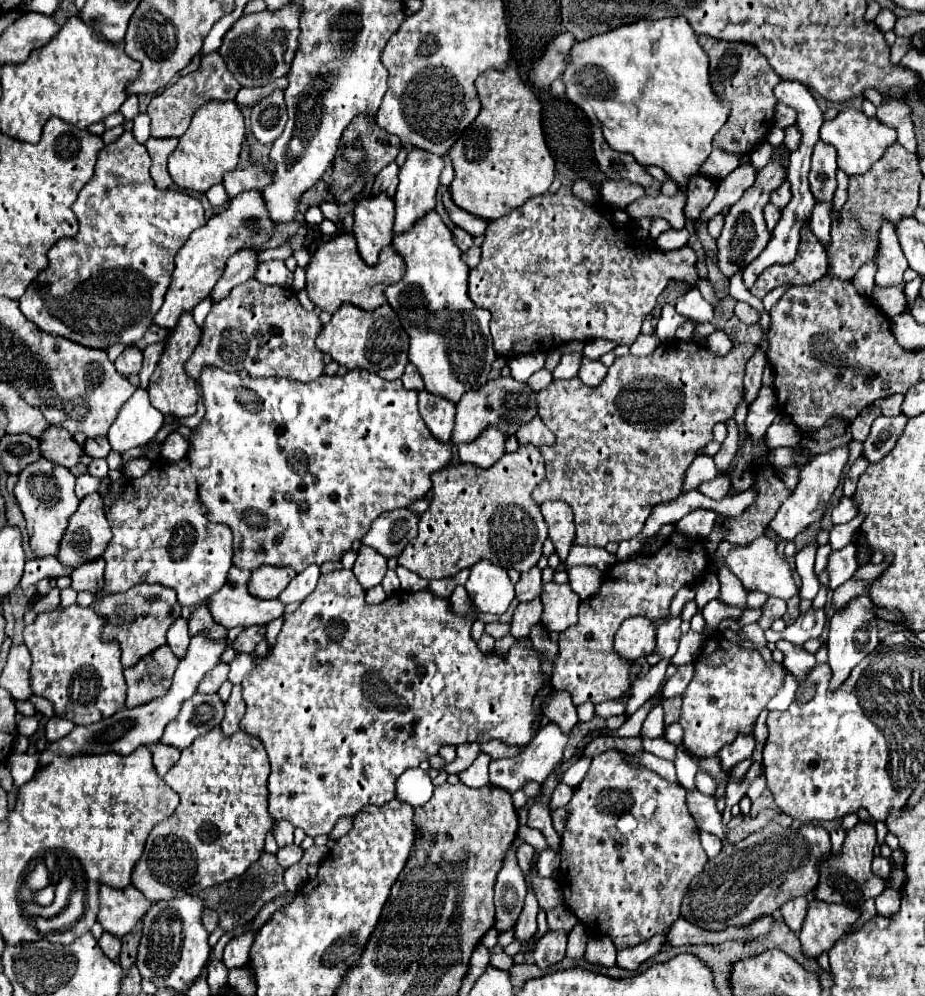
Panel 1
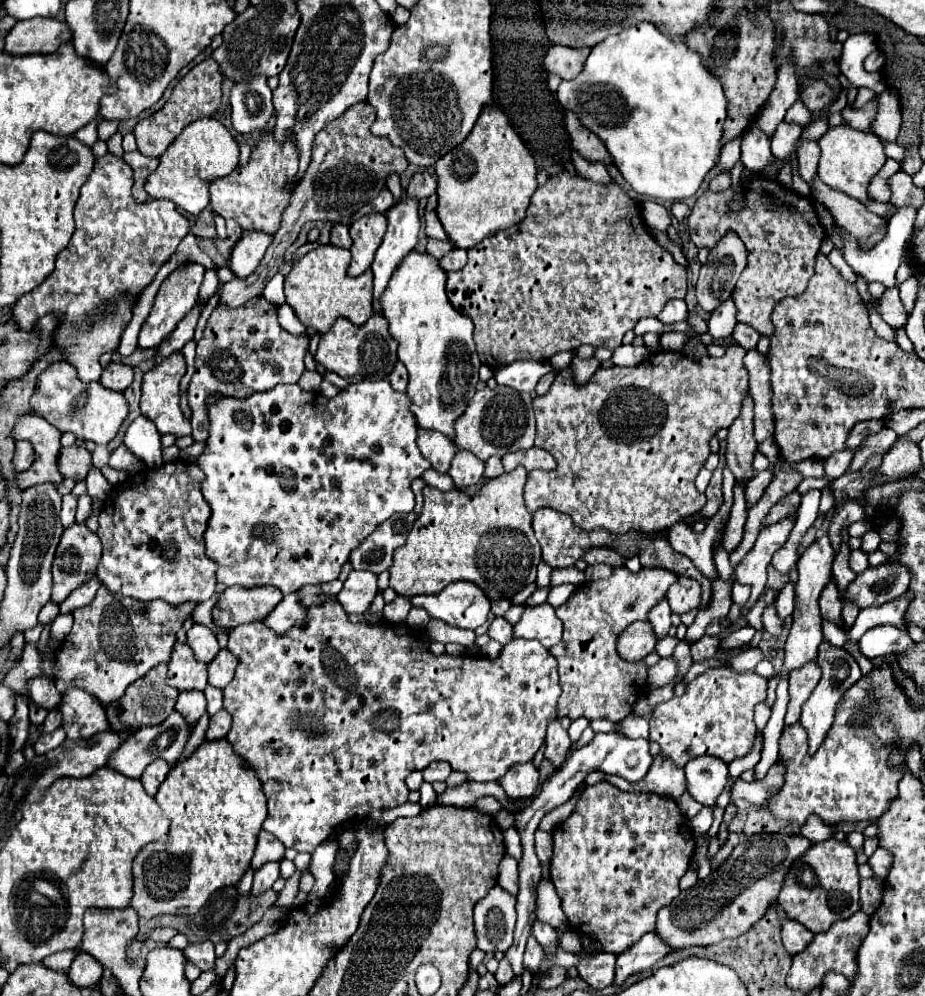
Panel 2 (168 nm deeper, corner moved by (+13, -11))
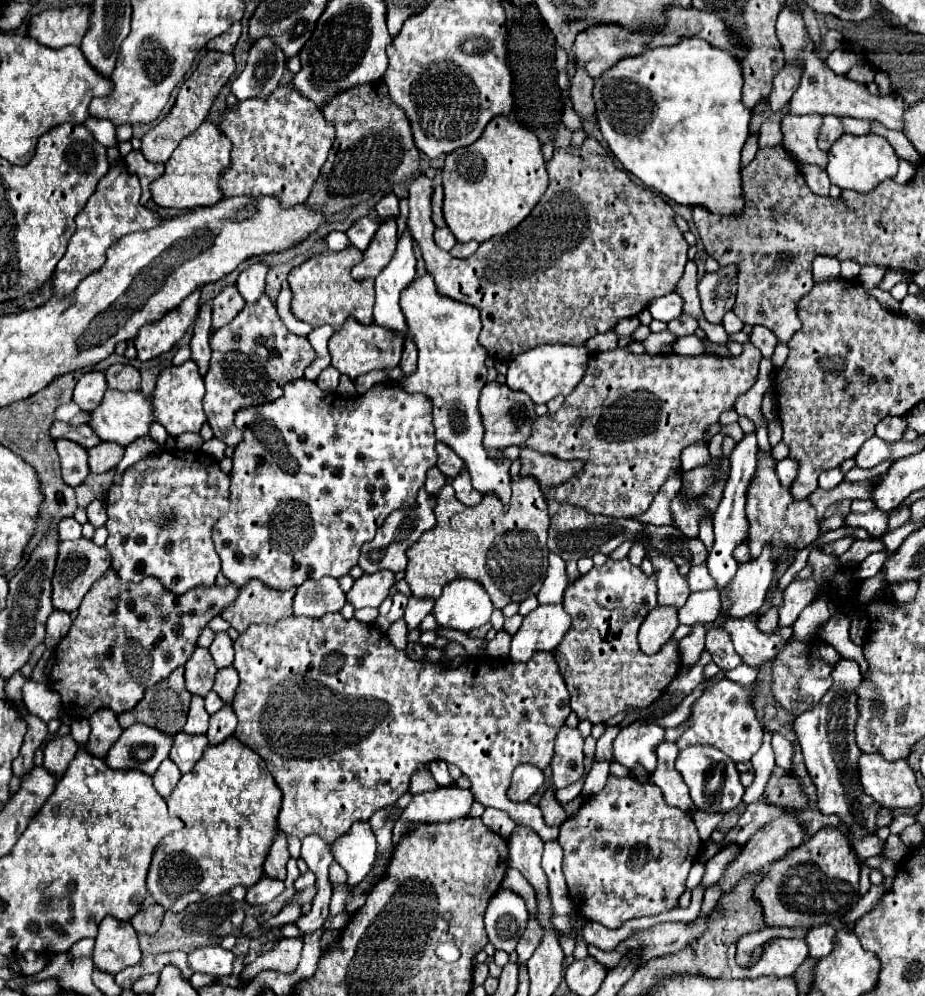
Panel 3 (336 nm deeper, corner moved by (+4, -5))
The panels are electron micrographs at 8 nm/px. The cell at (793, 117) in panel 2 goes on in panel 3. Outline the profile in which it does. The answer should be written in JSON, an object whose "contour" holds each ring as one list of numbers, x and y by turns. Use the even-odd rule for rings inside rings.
{"contour":[[825,116,825,118,823,118,821,132,819,132,819,148,821,148,823,152,829,152,831,146,835,144,833,140,839,138,839,136,843,136,843,134,845,134,845,130,843,130,841,120,835,118,835,116]]}

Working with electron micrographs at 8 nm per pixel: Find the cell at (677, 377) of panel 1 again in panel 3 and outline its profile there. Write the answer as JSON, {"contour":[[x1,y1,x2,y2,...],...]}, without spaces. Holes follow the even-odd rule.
{"contour":[[747,342,739,358,721,358,711,354,679,356,679,354,633,354,629,348,615,348,593,354,581,384,565,398,555,414,537,418,527,448,551,454,559,460,579,460,583,468,565,484,549,488,545,498,569,502,591,514,613,518,641,516,649,510,659,486,671,472,679,472,679,454,685,446,703,440,705,428,715,424,721,412,731,410,741,394,757,380,761,352]]}

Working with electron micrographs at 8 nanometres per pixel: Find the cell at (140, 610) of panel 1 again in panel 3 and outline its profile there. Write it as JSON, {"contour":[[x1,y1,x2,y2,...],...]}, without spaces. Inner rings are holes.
{"contour":[[109,568,83,598,69,636,55,648,55,664,49,674,49,684,59,692,65,712,73,718,89,718,99,708,111,708,115,714,135,708,149,686,165,680,175,668,187,664,191,652,197,648,201,630,211,618,221,616,223,608,227,608,237,594,239,586,229,582,227,586,211,584,211,588,199,584,199,588,191,588,191,592,185,592,183,596,175,596,175,592,167,592,155,578,137,584,123,582,117,572]]}

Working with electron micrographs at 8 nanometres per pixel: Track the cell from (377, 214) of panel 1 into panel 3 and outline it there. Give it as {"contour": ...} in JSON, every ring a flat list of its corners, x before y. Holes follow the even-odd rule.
{"contour":[[387,220,385,224,381,224,379,232,365,250,363,262,351,270,351,276,355,280,379,276,379,272,391,262,395,248,397,248,397,224,395,220]]}

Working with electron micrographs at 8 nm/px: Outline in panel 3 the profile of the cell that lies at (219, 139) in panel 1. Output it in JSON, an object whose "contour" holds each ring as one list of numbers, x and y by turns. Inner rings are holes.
{"contour":[[203,122,171,154,171,160,165,164,165,174,151,184,153,200,159,208,191,210,197,206,211,206,223,198,219,178,229,166,231,166,231,142,219,132,217,124]]}

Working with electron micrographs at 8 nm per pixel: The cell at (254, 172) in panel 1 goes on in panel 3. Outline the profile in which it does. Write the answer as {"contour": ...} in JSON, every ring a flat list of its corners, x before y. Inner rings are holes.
{"contour":[[279,86,267,100,251,98,229,106,219,130,233,144,233,166,221,180,223,196,275,196,283,206,307,200,335,140,335,126,293,86]]}

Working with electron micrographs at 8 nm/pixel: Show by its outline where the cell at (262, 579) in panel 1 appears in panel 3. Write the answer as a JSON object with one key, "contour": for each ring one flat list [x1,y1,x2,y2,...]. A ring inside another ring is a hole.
{"contour":[[251,580,249,584,245,584,241,588,239,598,221,616,231,624,231,628,235,628,241,634,249,628,249,624,275,624,277,620,291,616,293,614,293,596,295,596,295,588,281,592,281,590,267,588,259,580]]}

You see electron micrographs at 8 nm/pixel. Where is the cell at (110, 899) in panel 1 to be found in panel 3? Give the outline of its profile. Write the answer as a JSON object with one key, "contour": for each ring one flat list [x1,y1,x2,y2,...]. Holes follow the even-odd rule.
{"contour":[[107,916,101,922,99,934,95,938,93,950,95,968,107,974,117,974,129,966,139,964,139,960,141,960,139,940,131,922,113,920,111,916]]}

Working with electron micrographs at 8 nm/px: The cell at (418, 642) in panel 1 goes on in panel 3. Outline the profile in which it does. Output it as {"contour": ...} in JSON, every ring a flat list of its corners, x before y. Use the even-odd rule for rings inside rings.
{"contour":[[327,614,323,618,289,616,289,618,279,620,277,624,251,624,247,628,247,632,243,632,235,642,233,668,237,670,237,674,241,678,241,684,237,688,237,696,235,696,235,702,233,702,233,710,239,718,235,738,239,742,247,744,249,748,253,748,253,752,257,752,265,760,271,776,279,784,279,788,283,792,283,808,279,812,279,828,285,834,297,836,297,838,317,834,327,842,331,842,335,838,341,838,343,834,347,834,351,830,351,826,355,822,367,822,377,810,395,804,395,800,399,800,409,790,411,774,421,764,429,764,433,760,443,760,447,764,459,766,461,772,471,780,471,792,473,792,477,802,481,802,483,806,491,806,491,808,507,812,509,818,515,824,531,826,543,838,543,842,557,838,559,828,557,826,547,826,543,822,543,814,541,814,539,806,525,806,523,802,517,804,517,802,511,802,507,798,507,788,511,784,511,774,519,764,533,764,539,770,545,770,551,764,555,736,559,732,559,726,563,726,567,716,571,714,569,690,565,688,565,680,559,674,557,662,553,660,551,652,537,652,527,664,511,664,511,660,491,662,489,658,471,658,459,668,445,668,445,666,431,664,431,662,425,664,421,660,419,662,409,660,407,654,397,650,389,642,387,634,383,634,373,624,361,624,355,618,345,620,341,614],[277,688,285,688,285,696,275,696],[359,700,375,700,375,704,379,704,379,724,375,724,375,728,371,728,371,736,363,736,363,732,367,732,367,716,363,716,363,704,359,704]]}

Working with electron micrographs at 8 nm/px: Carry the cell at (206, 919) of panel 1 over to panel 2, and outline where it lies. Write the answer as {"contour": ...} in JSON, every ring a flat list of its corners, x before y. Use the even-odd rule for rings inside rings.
{"contour":[[159,927,150,932,148,938,156,942,169,943,170,939,177,935,177,933,178,931,175,929]]}

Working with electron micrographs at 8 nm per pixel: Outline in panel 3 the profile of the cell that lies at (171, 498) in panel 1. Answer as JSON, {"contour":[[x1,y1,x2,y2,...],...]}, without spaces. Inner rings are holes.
{"contour":[[161,452,157,458,143,458,129,466,123,476,109,488,105,498,107,506,107,530,109,538,105,548,111,554,111,566,121,580,141,582,147,576,159,578,175,594,185,594,197,584,215,584,221,570,221,560,213,548,211,528,219,516,227,510,229,476,221,472,219,462,205,452]]}

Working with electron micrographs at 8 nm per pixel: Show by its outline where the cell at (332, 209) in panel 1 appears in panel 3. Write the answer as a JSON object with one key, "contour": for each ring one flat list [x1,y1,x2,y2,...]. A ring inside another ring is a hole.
{"contour":[[361,218,361,220,357,220,357,222,349,228,347,236,349,236,349,240,351,240,351,244,353,244,355,248,365,250,365,248,369,246,369,242,373,240,373,236,375,236,377,230,379,230,379,222,377,222,377,220]]}

